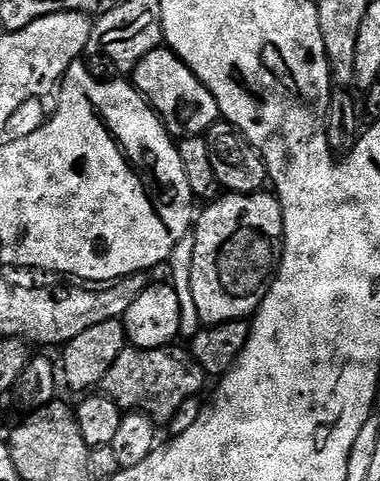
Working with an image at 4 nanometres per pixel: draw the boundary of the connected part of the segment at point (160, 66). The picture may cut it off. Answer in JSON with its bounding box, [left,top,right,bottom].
[132,46,220,136]

